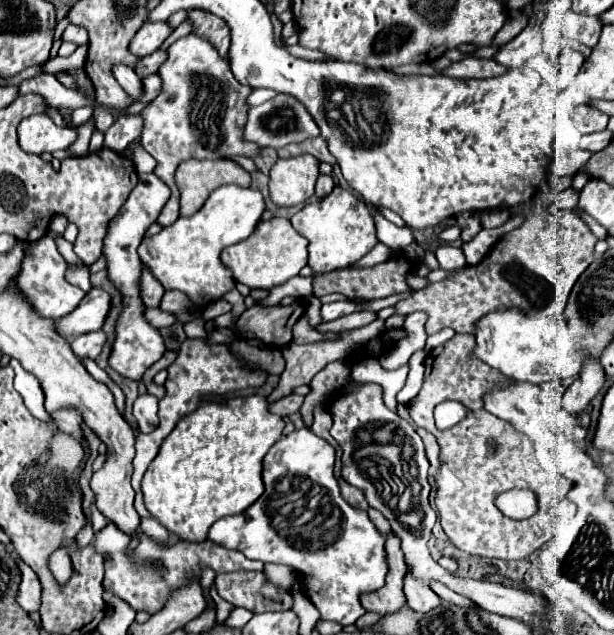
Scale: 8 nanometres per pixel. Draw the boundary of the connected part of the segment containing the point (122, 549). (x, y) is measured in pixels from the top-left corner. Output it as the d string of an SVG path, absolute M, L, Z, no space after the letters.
M106 525L92 541L92 545L100 551L100 553L110 553L112 559L104 561L106 565L106 575L104 575L104 589L116 593L120 599L128 601L134 611L148 611L150 615L158 613L158 609L164 607L168 595L172 589L180 587L186 583L186 577L190 573L198 573L200 575L200 565L208 565L212 567L216 573L230 573L230 571L262 571L264 563L262 561L252 561L246 555L242 555L240 551L232 551L226 549L222 545L214 545L212 541L204 541L200 545L194 543L186 543L186 541L178 541L172 545L156 545L152 543L142 531L138 531L138 537L142 537L142 545L138 545L138 557L142 557L142 565L138 565L138 569L134 571L130 567L130 557L126 557L126 545L130 543L130 537L126 537L124 533L118 533L118 529L114 529L114 525Z

